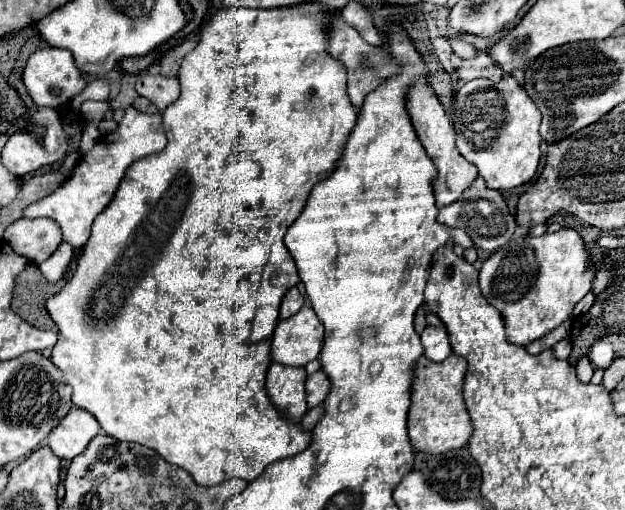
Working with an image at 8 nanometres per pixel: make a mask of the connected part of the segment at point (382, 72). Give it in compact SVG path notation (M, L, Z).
M337 17L333 21L333 29L331 29L331 45L329 45L329 53L339 59L347 71L349 71L349 81L347 81L347 93L349 93L349 99L353 103L355 109L361 107L365 95L369 91L373 91L383 79L391 77L397 73L397 67L387 59L387 55L379 49L379 47L373 47L369 45L355 29L351 29L347 23L343 23L341 17Z

